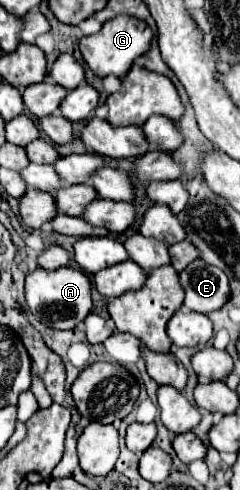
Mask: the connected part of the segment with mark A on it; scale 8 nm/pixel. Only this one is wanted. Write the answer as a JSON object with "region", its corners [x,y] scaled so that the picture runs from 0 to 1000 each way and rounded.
{"region":[[[258,547],[258,551],[183,551],[108,563],[108,616],[133,641],[192,665],[242,673],[317,669],[383,633],[383,576],[350,551]]]}

